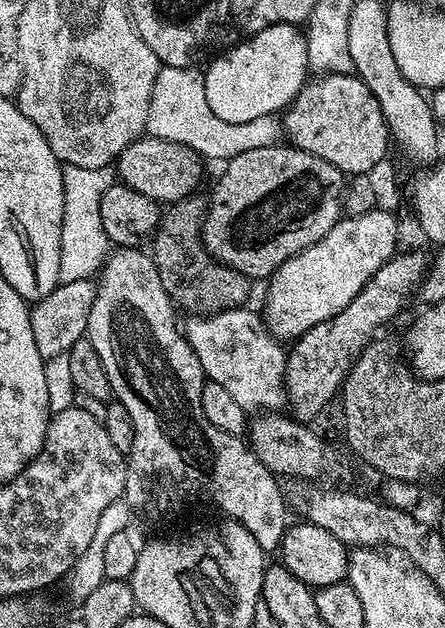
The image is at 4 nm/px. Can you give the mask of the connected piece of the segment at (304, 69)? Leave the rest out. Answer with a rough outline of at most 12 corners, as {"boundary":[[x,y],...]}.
{"boundary":[[295,24],[259,30],[204,69],[227,123],[289,107],[310,75]]}

